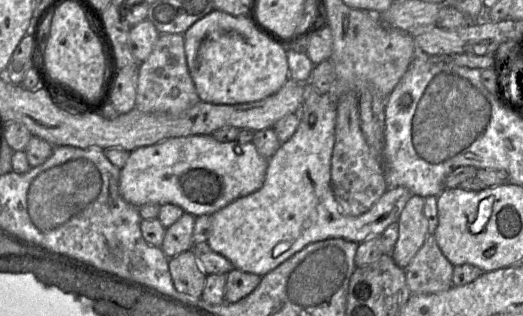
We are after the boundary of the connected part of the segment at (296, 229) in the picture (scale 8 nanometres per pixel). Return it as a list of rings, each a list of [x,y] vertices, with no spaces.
[[[321,95],[316,116],[314,124],[301,119],[294,135],[268,159],[265,181],[260,189],[237,198],[211,215],[212,228],[206,242],[213,251],[226,257],[234,268],[262,277],[311,243],[343,238],[359,244],[369,237],[381,236],[390,224],[398,222],[403,208],[413,195],[404,186],[389,188],[365,213],[357,217],[344,215],[331,186],[337,107],[329,95]]]

